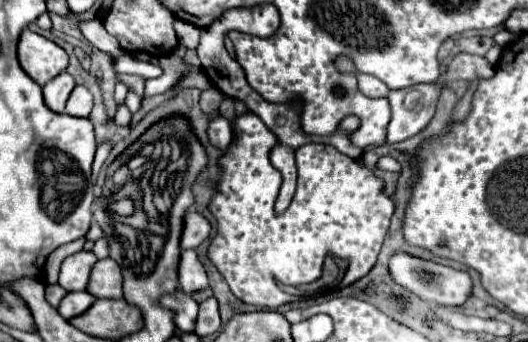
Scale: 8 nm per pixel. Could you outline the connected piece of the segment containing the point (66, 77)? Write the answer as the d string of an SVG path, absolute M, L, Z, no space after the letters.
M62 72L58 74L52 82L48 82L42 90L44 90L44 102L46 106L52 110L52 112L58 112L58 114L64 114L64 106L66 106L66 100L72 92L72 88L76 86L74 78L68 74L68 72Z

